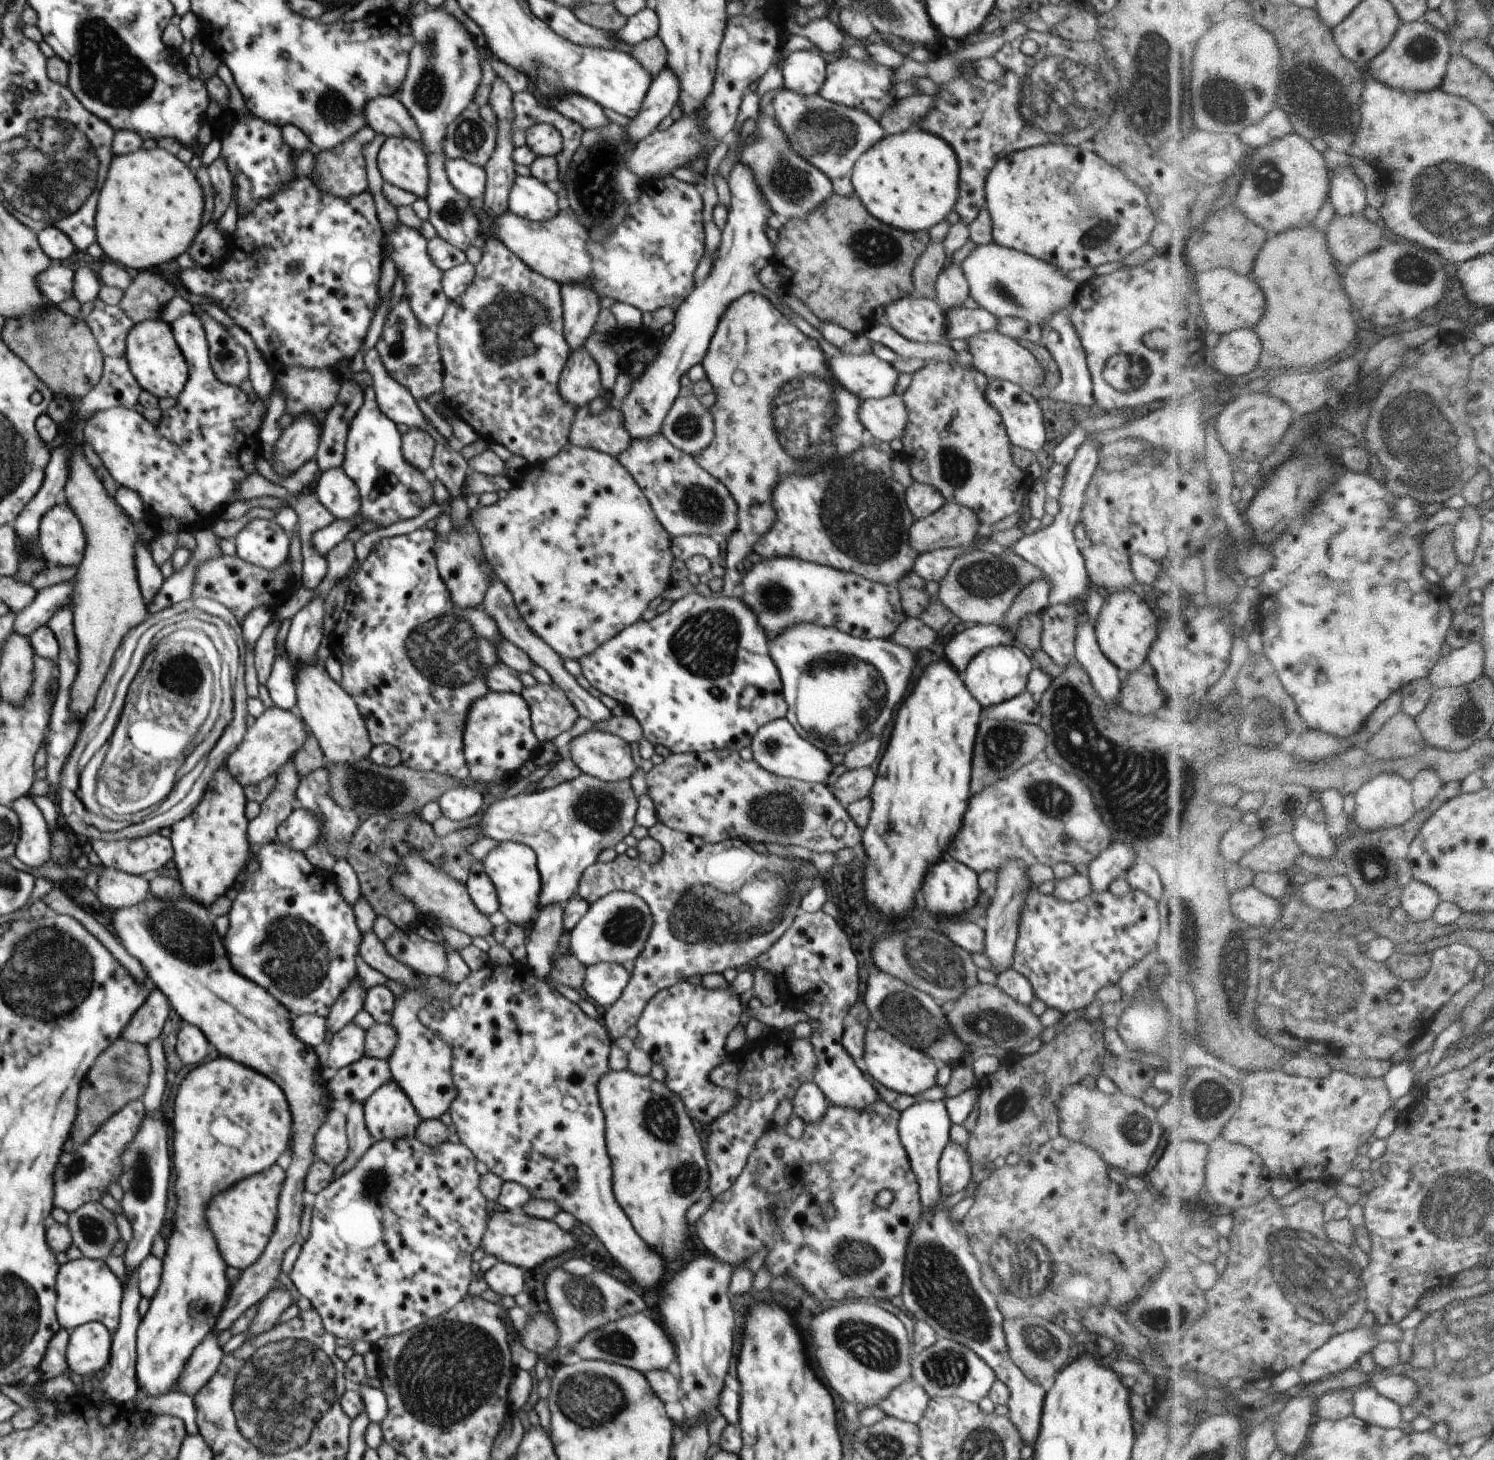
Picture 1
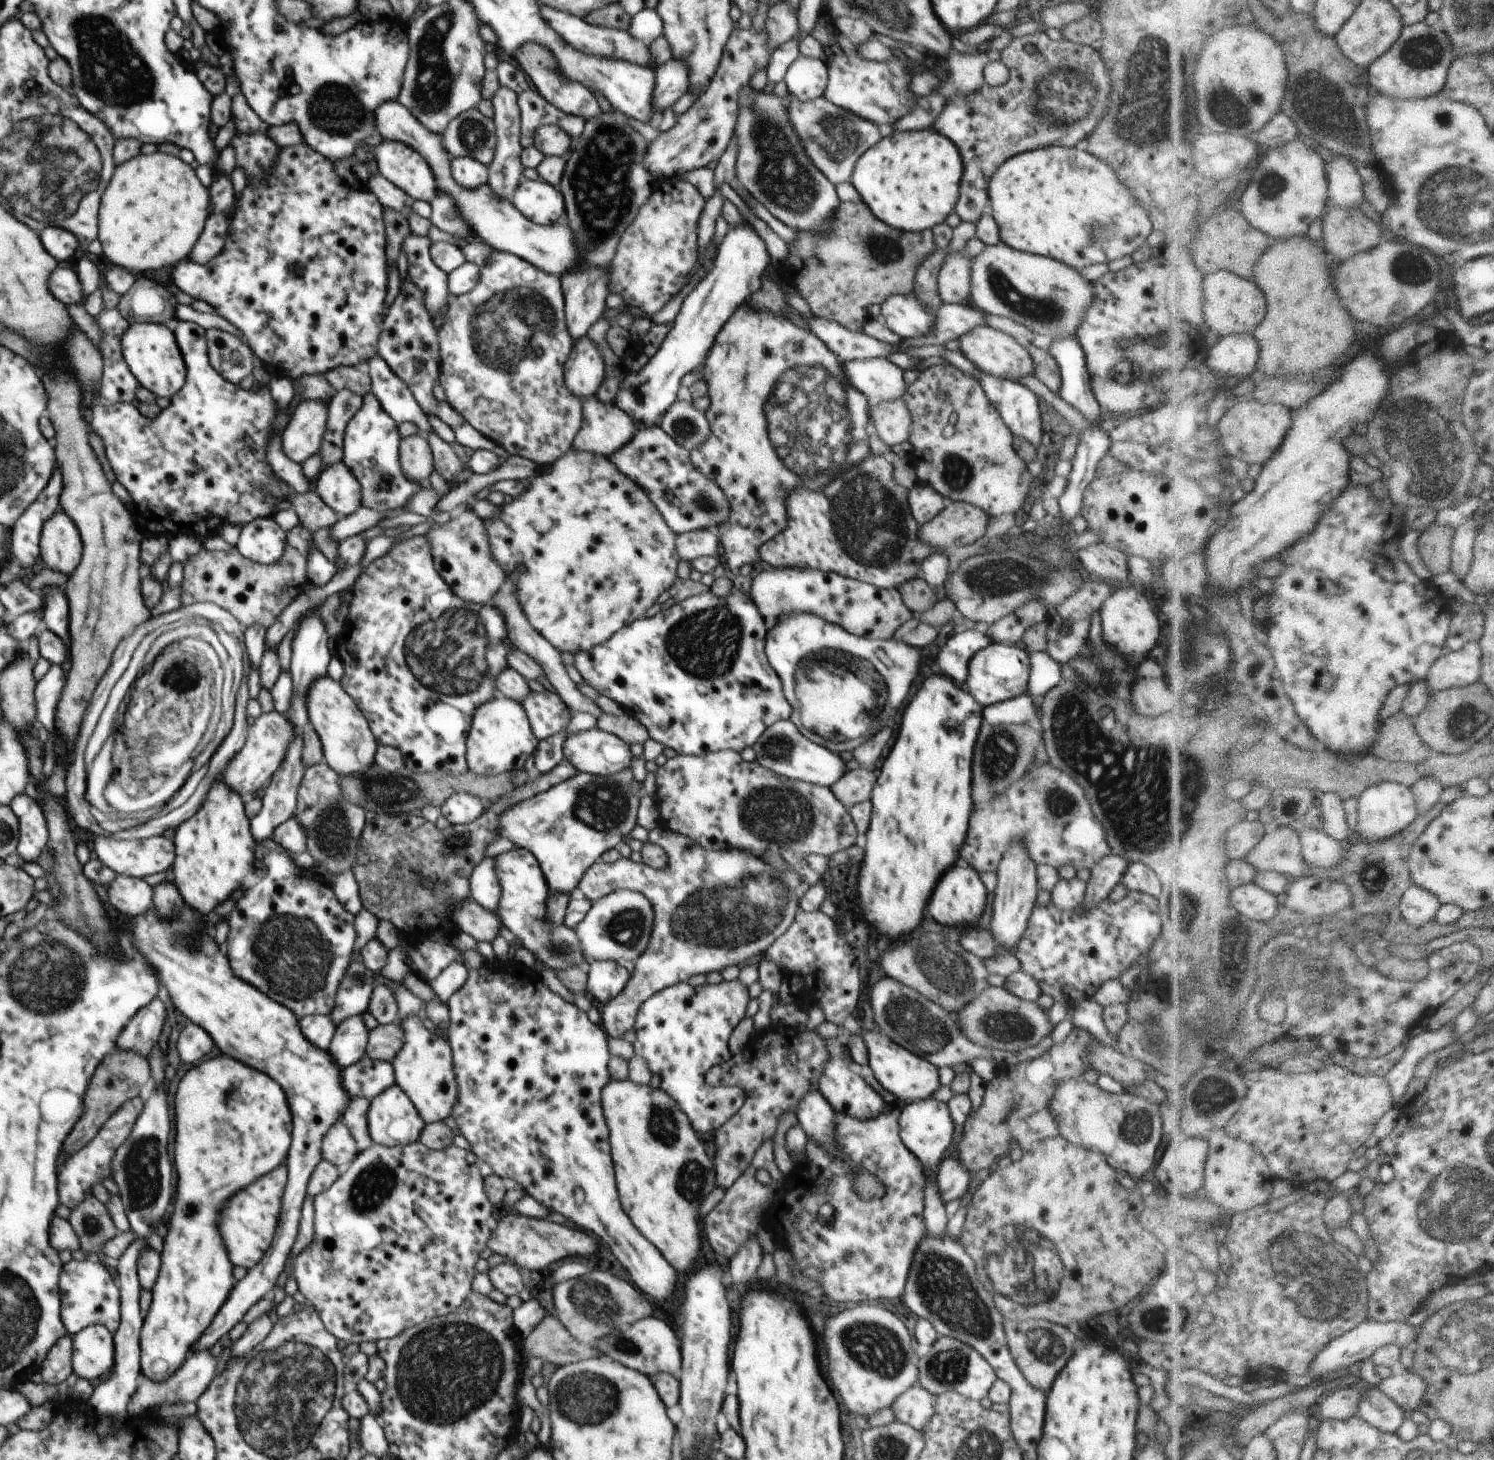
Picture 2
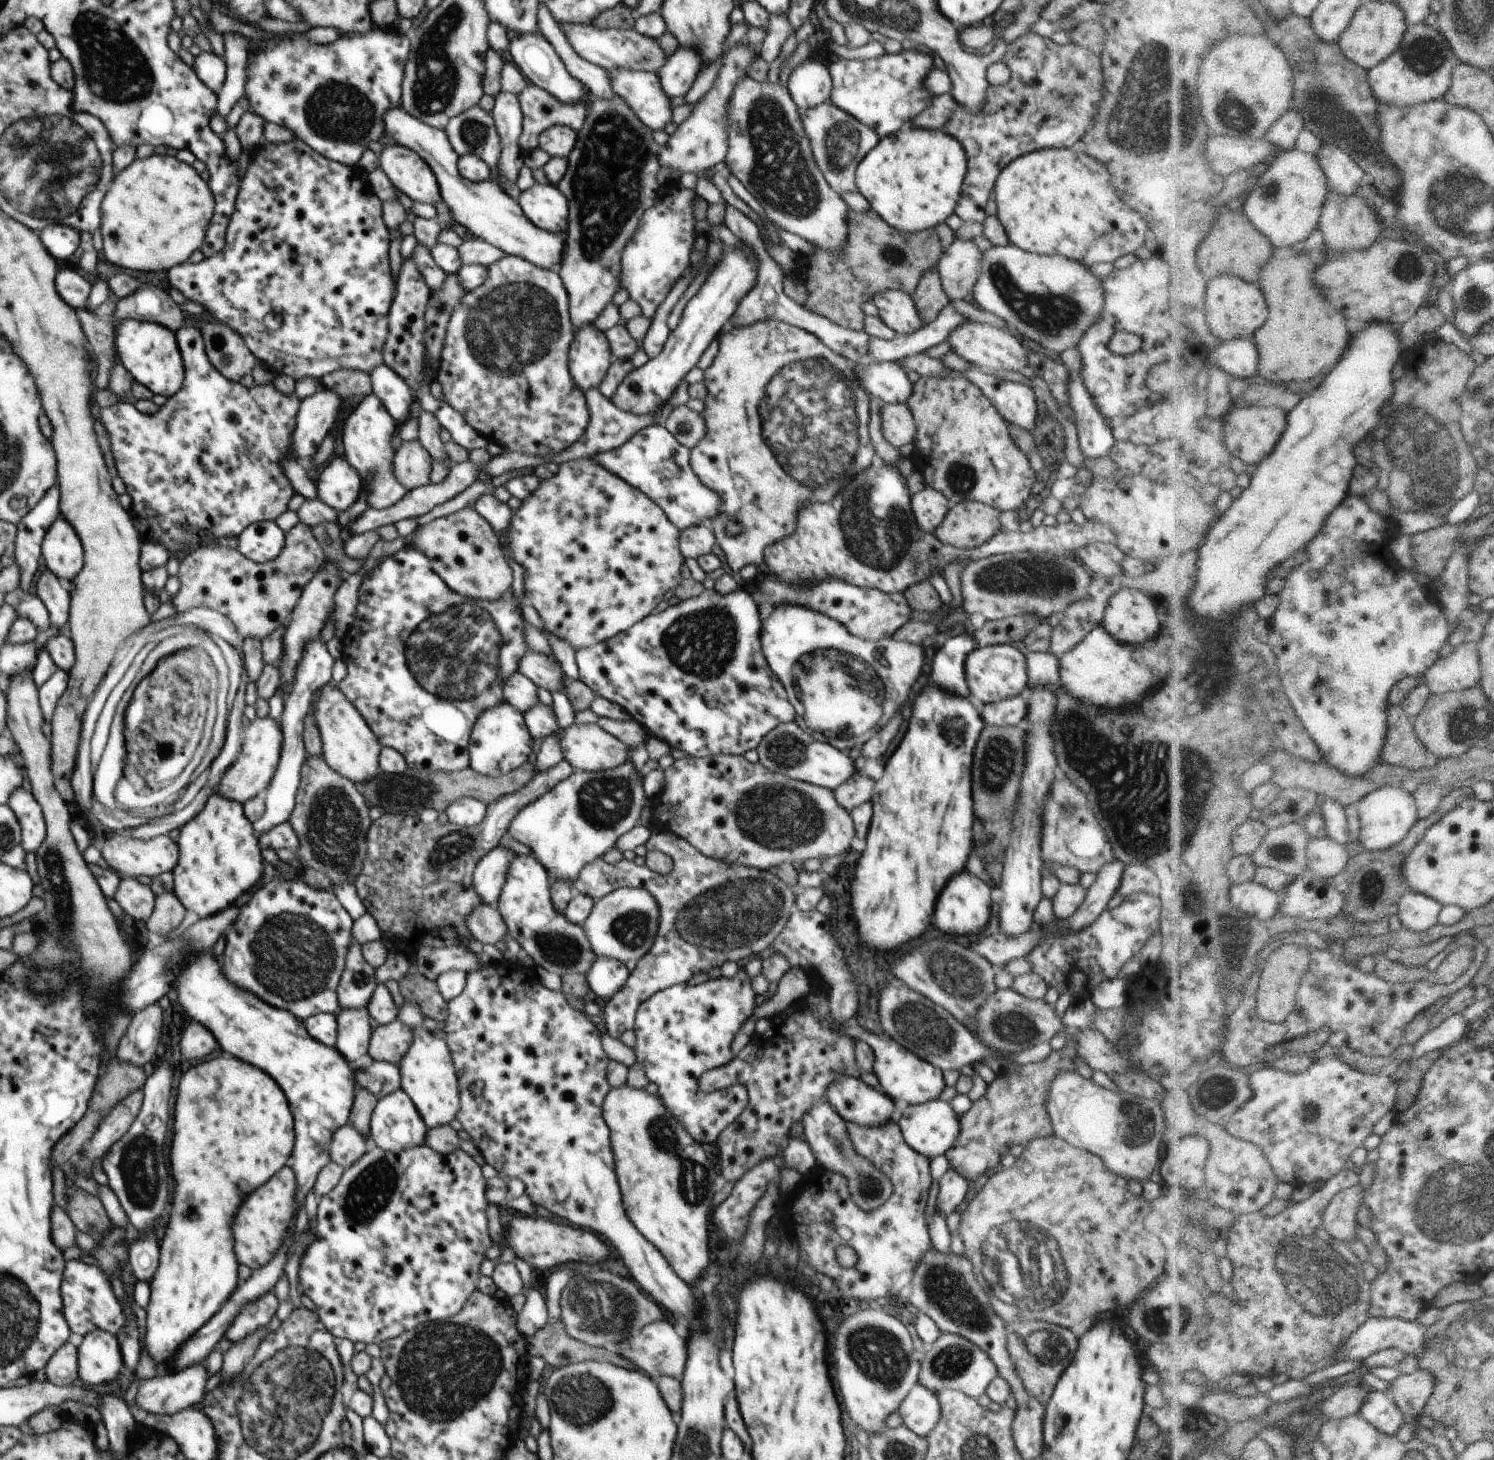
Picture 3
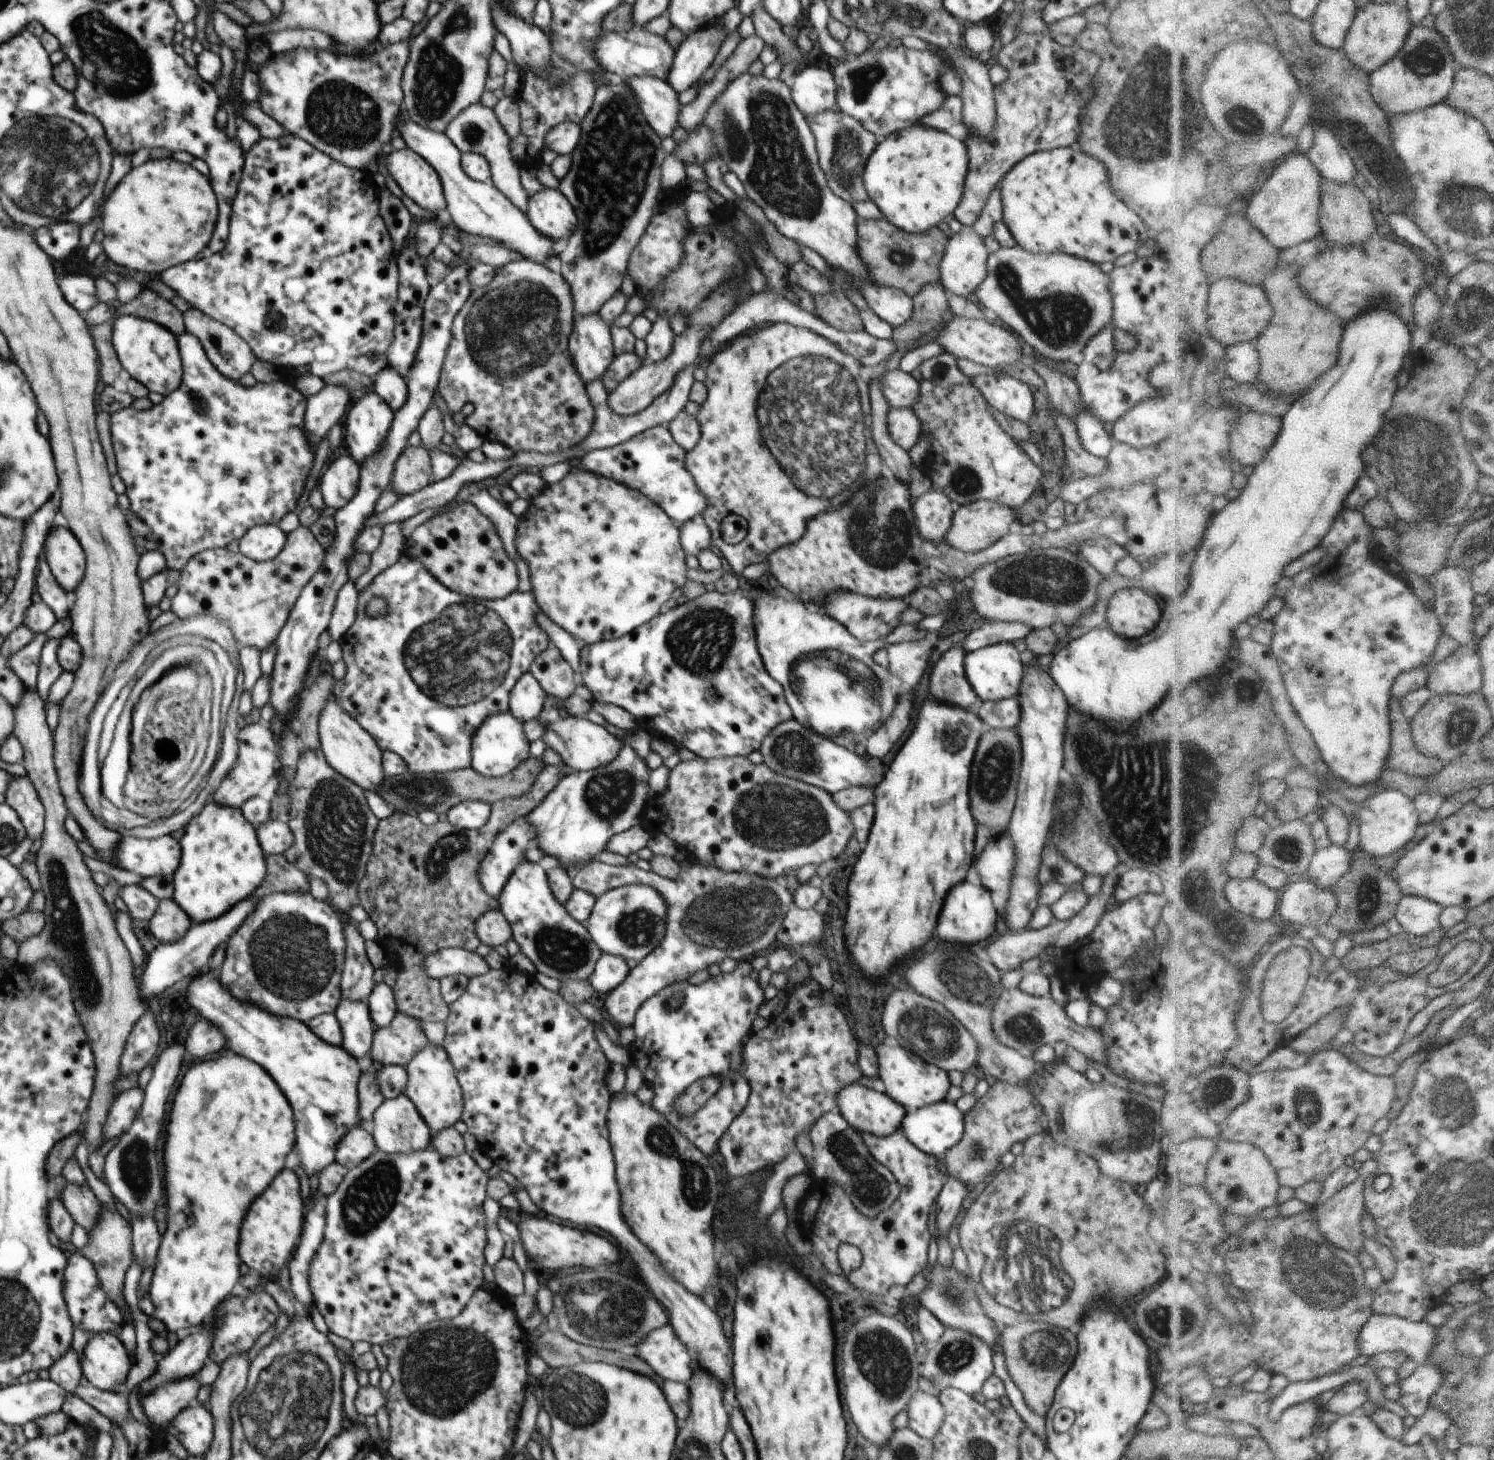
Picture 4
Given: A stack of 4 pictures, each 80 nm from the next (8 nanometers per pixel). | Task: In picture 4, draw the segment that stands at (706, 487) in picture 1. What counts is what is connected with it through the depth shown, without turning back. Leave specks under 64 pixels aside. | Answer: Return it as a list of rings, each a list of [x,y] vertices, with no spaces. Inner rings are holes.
[[[659,425],[614,448],[592,450],[577,460],[577,464],[582,470],[620,482],[631,490],[638,490],[680,526],[708,510],[704,494],[700,494],[692,474],[684,466],[686,454],[686,450],[674,441],[666,426]]]

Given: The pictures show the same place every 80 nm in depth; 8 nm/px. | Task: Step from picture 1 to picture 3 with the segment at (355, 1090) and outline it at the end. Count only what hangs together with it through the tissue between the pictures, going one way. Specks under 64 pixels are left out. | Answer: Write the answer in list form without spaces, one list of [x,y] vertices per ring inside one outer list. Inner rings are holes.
[[[374,1061],[366,1069],[354,1070],[354,1084],[382,1098],[401,1088],[400,1070],[393,1063]]]

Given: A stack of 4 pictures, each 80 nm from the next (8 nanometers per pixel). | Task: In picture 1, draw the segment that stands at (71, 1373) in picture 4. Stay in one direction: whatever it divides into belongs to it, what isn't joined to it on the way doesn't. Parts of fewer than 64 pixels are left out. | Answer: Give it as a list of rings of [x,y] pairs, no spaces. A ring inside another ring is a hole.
[[[62,1329],[50,1340],[42,1363],[39,1365],[38,1374],[40,1382],[48,1381],[69,1372],[66,1359],[70,1332]]]

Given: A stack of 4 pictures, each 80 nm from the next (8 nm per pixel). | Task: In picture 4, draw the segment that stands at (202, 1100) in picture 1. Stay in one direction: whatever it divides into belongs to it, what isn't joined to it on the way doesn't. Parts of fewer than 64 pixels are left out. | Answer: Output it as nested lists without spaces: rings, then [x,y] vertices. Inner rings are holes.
[[[228,1050],[222,1051],[220,1058],[214,1058],[214,1060],[203,1060],[194,1064],[180,1082],[178,1086],[178,1092],[174,1096],[174,1102],[172,1102],[172,1108],[170,1108],[170,1114],[167,1116],[168,1126],[166,1126],[166,1146],[164,1148],[164,1172],[166,1177],[164,1180],[165,1195],[168,1200],[168,1228],[166,1233],[161,1238],[160,1249],[158,1250],[156,1266],[154,1268],[154,1276],[152,1276],[152,1282],[150,1282],[150,1290],[148,1294],[154,1304],[154,1312],[149,1316],[150,1318],[157,1319],[164,1324],[164,1330],[162,1332],[155,1332],[155,1336],[162,1336],[162,1338],[168,1337],[168,1334],[175,1333],[177,1335],[178,1330],[196,1330],[203,1325],[208,1325],[215,1317],[220,1304],[230,1296],[232,1289],[238,1280],[240,1280],[240,1266],[241,1260],[238,1256],[238,1240],[240,1240],[240,1226],[242,1226],[242,1220],[252,1204],[252,1200],[257,1198],[270,1186],[274,1181],[274,1178],[285,1169],[284,1164],[286,1157],[292,1151],[295,1146],[295,1121],[292,1108],[284,1095],[284,1092],[278,1087],[278,1084],[272,1079],[272,1076],[262,1069],[262,1066],[258,1066],[256,1062],[244,1058],[244,1056],[238,1056],[234,1052]]]

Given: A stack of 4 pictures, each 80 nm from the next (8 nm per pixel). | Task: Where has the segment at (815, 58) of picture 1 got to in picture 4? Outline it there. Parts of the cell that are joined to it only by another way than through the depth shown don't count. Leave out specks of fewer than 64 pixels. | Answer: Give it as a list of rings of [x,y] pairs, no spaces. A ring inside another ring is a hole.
[[[819,66],[800,68],[790,92],[792,101],[806,119],[836,108],[833,72]]]

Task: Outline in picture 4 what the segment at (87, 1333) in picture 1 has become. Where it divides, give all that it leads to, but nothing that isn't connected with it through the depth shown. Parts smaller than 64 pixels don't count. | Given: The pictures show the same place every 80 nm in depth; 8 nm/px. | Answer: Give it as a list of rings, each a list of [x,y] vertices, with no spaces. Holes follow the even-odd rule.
[[[94,1333],[79,1361],[83,1381],[102,1391],[122,1385],[133,1366],[124,1344],[110,1333]]]

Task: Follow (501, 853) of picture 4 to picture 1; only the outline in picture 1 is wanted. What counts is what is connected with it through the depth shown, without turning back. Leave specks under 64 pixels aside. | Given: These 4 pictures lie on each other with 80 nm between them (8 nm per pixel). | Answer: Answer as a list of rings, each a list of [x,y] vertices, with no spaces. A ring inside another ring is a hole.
[[[472,859],[467,863],[470,864],[470,867],[468,868],[469,878],[465,885],[466,891],[478,910],[490,917],[499,910],[497,890],[488,874],[483,870],[482,861]]]

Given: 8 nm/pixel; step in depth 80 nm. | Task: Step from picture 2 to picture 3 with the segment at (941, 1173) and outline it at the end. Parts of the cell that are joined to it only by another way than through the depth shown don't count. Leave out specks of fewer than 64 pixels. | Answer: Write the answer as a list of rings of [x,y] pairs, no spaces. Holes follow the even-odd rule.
[[[948,1168],[939,1183],[940,1192],[938,1193],[937,1208],[940,1210],[940,1214],[947,1218],[957,1210],[964,1200],[969,1187],[968,1180],[958,1174],[956,1170]]]

